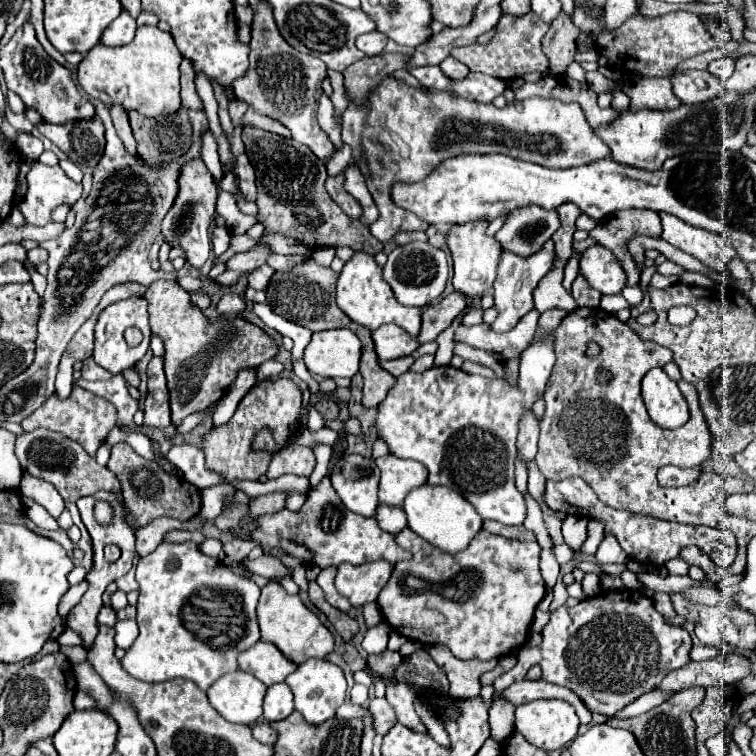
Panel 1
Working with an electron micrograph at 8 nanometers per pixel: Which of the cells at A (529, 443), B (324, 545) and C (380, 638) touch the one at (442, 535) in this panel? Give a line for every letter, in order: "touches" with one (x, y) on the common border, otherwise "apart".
A: apart
B: apart
C: apart

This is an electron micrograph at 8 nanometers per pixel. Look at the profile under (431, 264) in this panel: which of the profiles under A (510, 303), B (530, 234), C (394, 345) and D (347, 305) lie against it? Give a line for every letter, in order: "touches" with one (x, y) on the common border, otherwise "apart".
A: apart
B: apart
C: apart
D: touches (394, 294)

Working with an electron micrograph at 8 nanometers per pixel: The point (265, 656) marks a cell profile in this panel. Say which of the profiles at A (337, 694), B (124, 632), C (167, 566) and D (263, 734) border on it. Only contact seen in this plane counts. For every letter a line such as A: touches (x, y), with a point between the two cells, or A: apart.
A: touches (290, 673)
B: apart
C: touches (243, 651)
D: apart

